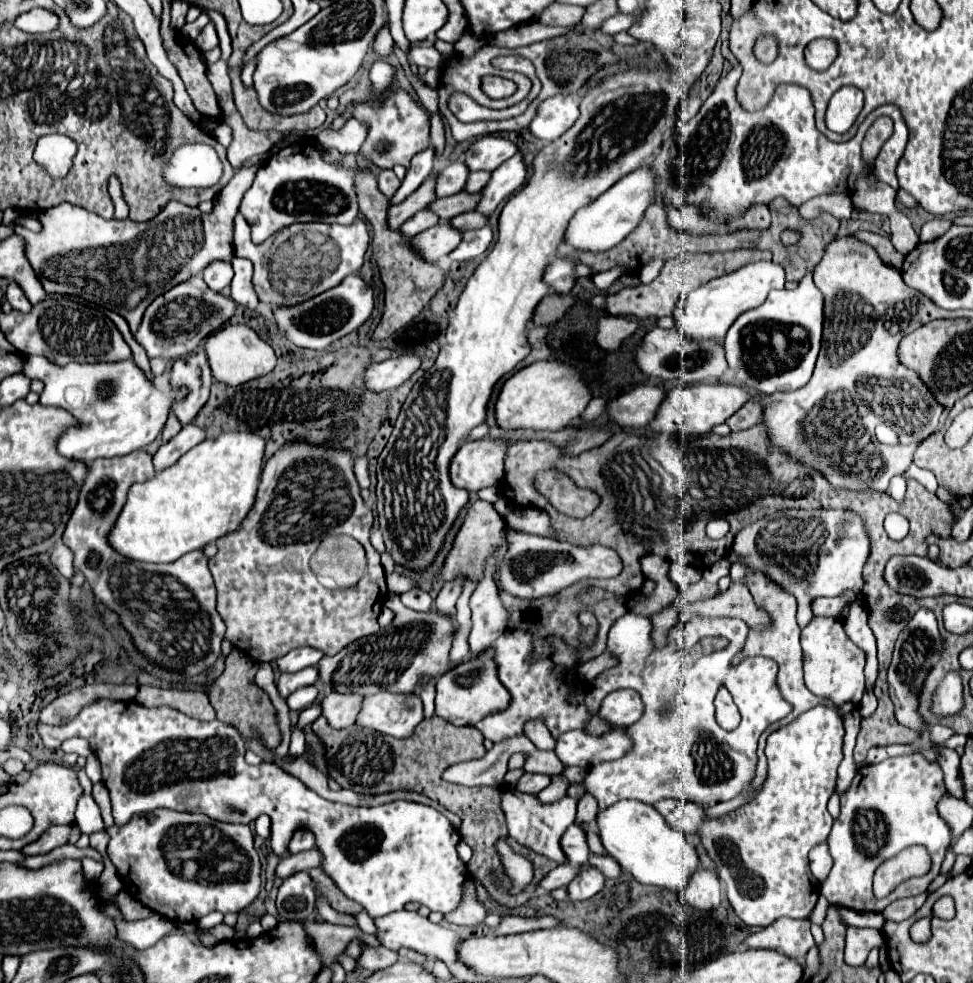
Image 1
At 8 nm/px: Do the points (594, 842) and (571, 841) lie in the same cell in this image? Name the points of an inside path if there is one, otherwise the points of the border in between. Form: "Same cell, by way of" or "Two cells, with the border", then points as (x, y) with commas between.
Two cells, with the border (581, 825), (581, 827), (586, 831), (588, 846), (590, 847), (591, 853)

